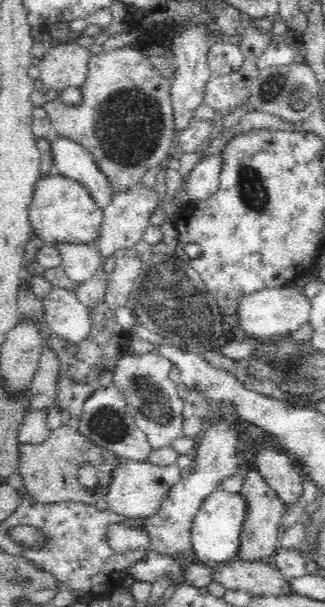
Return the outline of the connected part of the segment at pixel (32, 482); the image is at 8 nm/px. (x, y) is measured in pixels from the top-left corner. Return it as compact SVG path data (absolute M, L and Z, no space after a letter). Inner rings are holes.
M60 425L41 444L23 444L19 446L19 470L23 482L23 489L31 498L43 504L57 502L81 502L95 505L99 500L106 500L115 478L115 472L125 466L127 461L111 449L97 445L89 440L80 430L69 425ZM95 466L97 471L97 484L89 488L79 479L79 468Z

